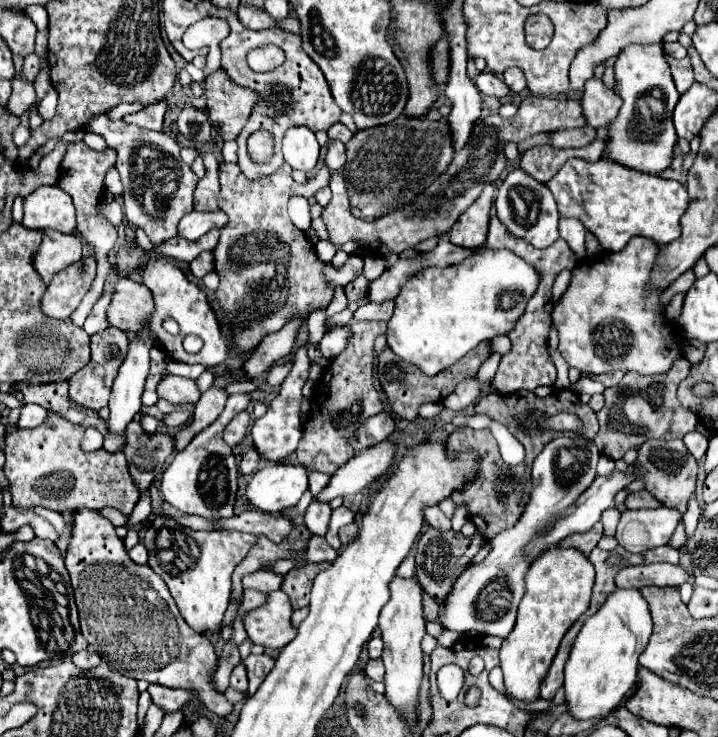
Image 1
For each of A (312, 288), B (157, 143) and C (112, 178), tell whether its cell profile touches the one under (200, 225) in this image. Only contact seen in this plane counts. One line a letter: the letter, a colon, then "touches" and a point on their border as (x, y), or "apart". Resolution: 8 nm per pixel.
A: touches (226, 217)
B: touches (180, 220)
C: apart

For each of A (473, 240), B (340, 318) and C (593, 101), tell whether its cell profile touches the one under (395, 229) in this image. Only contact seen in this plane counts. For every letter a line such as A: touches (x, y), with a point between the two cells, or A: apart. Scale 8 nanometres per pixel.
A: touches (469, 205)
B: apart
C: touches (582, 110)

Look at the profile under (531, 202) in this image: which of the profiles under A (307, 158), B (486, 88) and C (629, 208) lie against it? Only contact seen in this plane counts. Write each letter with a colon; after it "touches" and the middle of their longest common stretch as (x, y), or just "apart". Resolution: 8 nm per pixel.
A: apart
B: apart
C: touches (553, 198)

